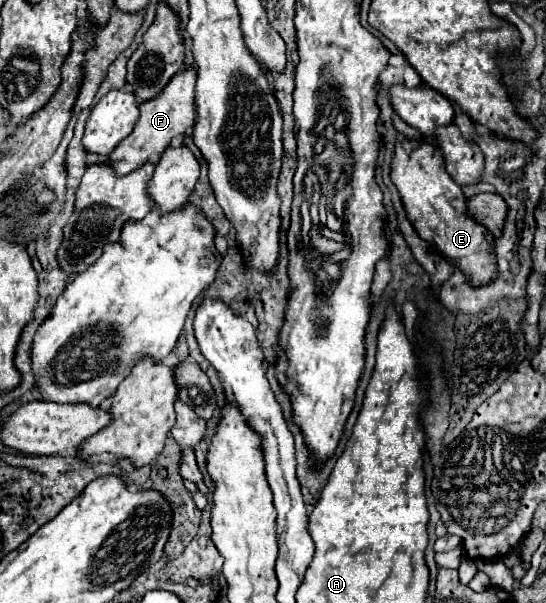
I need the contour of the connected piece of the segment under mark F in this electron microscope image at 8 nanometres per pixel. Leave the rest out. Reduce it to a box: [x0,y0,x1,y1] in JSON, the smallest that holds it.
[108,68,196,176]

